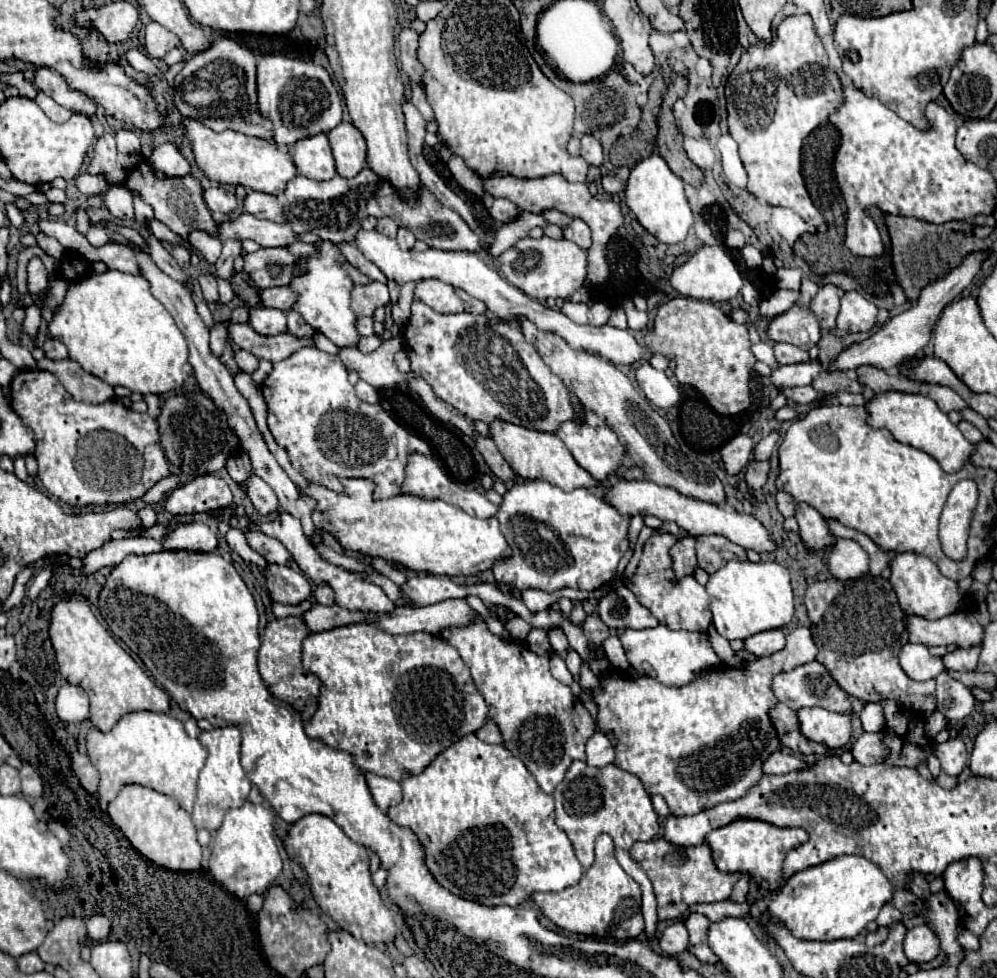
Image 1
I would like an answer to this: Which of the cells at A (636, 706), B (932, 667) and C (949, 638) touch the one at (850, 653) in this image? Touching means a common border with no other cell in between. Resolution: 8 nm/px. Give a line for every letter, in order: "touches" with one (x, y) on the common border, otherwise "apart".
A: touches (813, 641)
B: touches (903, 669)
C: touches (905, 627)

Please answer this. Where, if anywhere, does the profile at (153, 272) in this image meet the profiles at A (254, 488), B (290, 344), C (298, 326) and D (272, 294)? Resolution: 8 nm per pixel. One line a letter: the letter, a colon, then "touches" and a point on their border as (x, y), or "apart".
A: touches (271, 488)
B: apart
C: apart
D: apart

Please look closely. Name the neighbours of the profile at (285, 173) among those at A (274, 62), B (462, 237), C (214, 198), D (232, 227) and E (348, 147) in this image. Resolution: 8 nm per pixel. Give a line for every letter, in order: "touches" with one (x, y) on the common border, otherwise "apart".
A: touches (281, 145)
B: touches (273, 194)
C: touches (220, 185)
D: apart
E: apart

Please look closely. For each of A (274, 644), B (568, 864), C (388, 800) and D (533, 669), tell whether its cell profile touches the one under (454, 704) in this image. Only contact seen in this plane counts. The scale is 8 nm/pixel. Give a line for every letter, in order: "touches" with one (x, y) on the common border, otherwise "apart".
A: touches (313, 674)
B: touches (435, 757)
C: touches (381, 775)
D: touches (470, 673)

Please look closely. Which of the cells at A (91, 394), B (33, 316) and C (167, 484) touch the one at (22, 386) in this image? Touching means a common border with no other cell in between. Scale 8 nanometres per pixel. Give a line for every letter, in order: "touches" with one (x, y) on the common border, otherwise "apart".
A: touches (69, 392)
B: apart
C: touches (154, 484)

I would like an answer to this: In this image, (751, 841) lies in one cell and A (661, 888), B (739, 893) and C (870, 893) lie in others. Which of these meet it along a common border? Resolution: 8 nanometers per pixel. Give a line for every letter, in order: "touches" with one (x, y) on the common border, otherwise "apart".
A: touches (715, 863)
B: touches (747, 874)
C: touches (778, 890)

